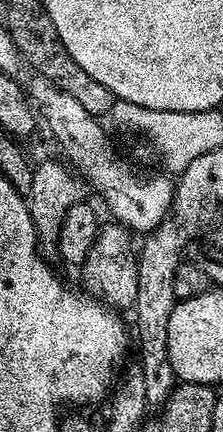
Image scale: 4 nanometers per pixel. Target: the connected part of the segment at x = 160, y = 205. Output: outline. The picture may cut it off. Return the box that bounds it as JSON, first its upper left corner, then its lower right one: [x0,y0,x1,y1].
[23,72,176,234]

